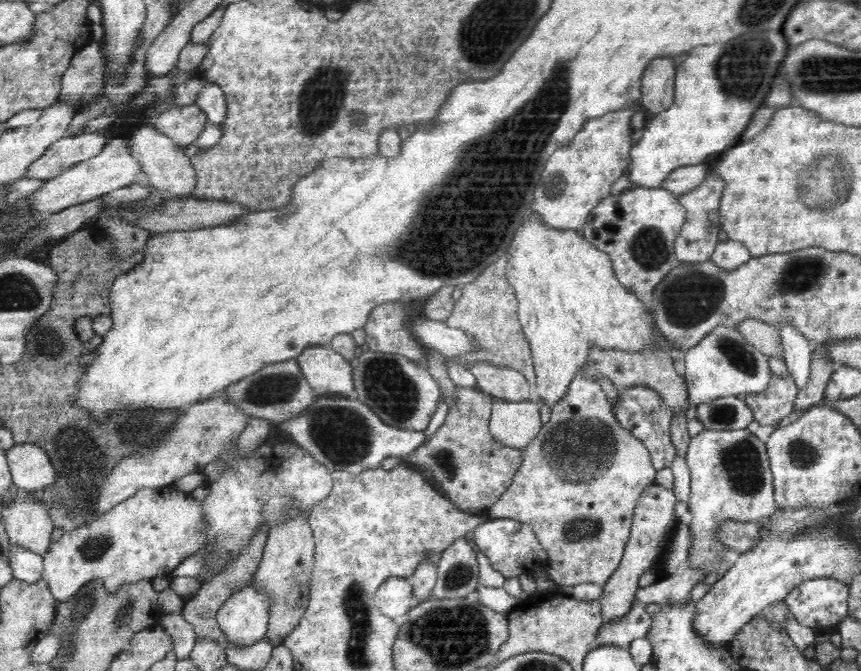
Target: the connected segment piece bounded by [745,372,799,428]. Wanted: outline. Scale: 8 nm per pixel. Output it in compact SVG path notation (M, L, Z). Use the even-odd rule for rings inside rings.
M772 372L772 380L766 390L748 392L745 403L752 409L755 420L762 426L780 427L780 420L793 412L795 398L799 392L791 374L782 378Z

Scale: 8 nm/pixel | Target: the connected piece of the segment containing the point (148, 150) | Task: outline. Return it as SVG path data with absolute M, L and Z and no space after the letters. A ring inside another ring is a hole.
M144 123L128 138L128 146L140 169L148 176L149 184L158 191L166 192L173 198L184 198L192 195L196 186L196 173L191 160L184 154L184 148L177 145L168 135L156 130L154 124Z

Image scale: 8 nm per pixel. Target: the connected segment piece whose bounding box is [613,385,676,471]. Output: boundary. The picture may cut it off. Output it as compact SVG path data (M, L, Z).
M632 385L631 388L619 390L619 399L613 404L613 413L626 430L647 446L656 471L672 465L676 458L675 446L671 441L671 422L674 413L654 389L644 385Z

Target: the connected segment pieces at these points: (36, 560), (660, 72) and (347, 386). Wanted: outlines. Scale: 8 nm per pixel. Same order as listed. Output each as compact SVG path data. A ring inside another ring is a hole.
M10 544L8 552L9 563L13 568L14 578L28 584L34 584L43 576L43 556L22 547Z
M672 57L652 59L641 76L641 106L655 115L668 110L675 101L676 71Z
M327 345L304 349L295 358L309 385L318 395L354 397L353 362L348 361Z

